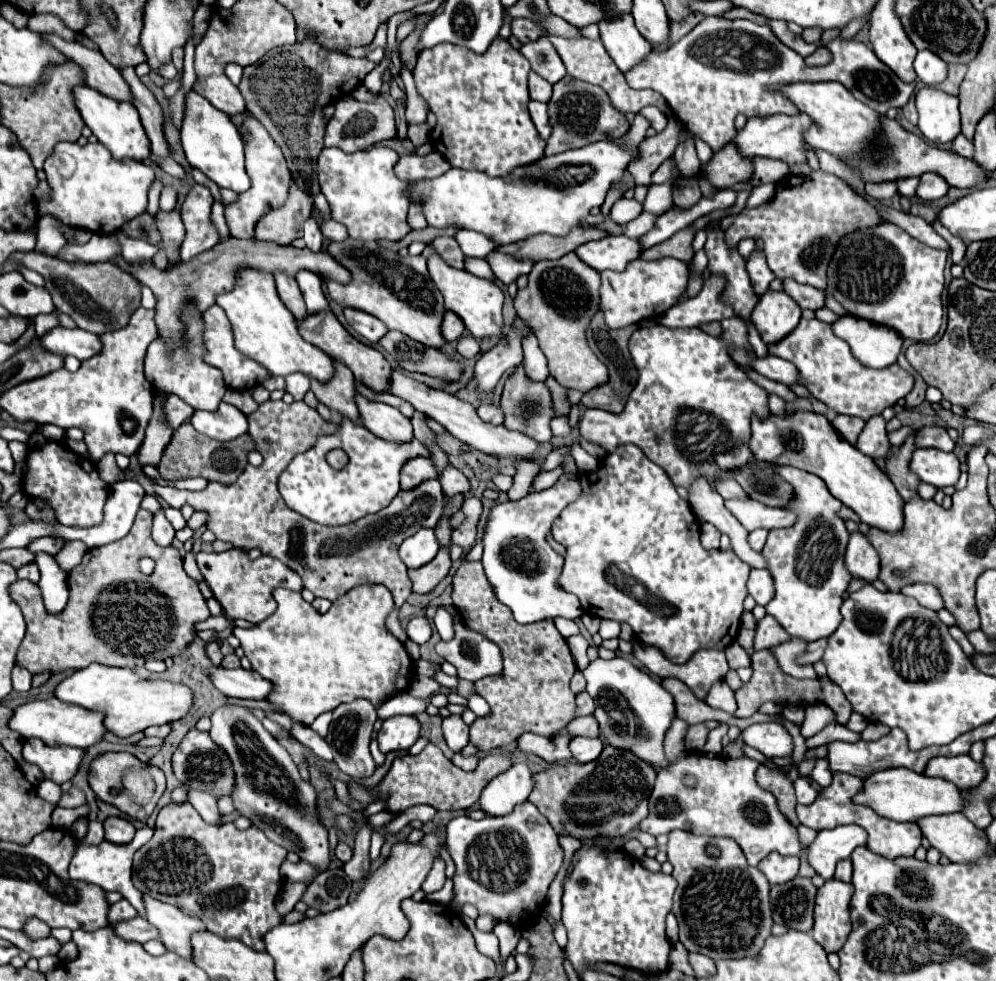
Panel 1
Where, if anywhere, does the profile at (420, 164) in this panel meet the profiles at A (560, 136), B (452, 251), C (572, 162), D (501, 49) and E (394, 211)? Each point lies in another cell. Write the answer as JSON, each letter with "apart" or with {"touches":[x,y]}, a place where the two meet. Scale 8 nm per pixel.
{"A":"apart","B":"apart","C":{"touches":[433,177]},"D":{"touches":[444,157]},"E":{"touches":[397,175]}}

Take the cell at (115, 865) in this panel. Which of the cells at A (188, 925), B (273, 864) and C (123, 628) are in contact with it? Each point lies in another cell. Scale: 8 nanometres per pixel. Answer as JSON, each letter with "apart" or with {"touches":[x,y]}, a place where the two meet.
{"A":{"touches":[143,904]},"B":{"touches":[132,860]},"C":"apart"}

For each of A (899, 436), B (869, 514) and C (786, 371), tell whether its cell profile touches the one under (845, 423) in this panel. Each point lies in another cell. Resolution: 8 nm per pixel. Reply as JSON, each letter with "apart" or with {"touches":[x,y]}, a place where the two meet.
{"A":"apart","B":{"touches":[840,434]},"C":"apart"}

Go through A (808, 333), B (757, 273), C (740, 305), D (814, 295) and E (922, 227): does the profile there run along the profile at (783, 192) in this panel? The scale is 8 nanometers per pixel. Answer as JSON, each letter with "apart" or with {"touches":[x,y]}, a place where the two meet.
{"A":"apart","B":{"touches":[768,264]},"C":{"touches":[727,243]},"D":{"touches":[804,283]},"E":{"touches":[881,215]}}

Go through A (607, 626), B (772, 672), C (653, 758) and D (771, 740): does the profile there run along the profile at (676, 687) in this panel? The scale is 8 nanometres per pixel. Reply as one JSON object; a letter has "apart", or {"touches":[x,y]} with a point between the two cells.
{"A":"apart","B":{"touches":[744,717]},"C":{"touches":[672,696]},"D":{"touches":[760,722]}}

